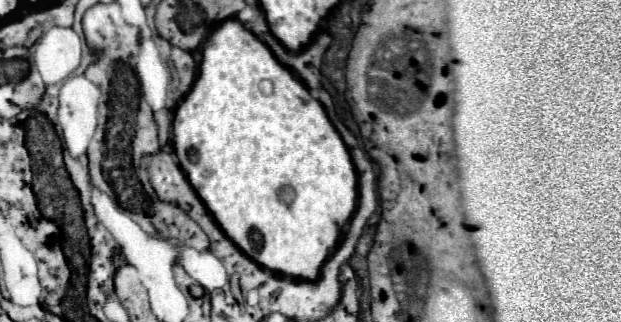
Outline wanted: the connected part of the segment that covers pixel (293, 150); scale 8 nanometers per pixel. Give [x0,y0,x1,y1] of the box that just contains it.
[172,18,358,280]

